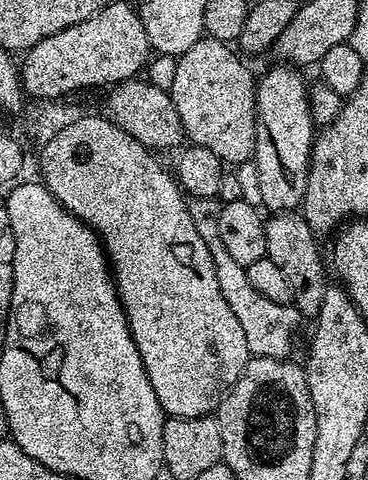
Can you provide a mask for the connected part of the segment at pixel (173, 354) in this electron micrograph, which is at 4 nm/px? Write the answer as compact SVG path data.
M83 116L61 129L40 148L40 154L41 181L68 213L91 226L102 239L132 340L136 340L144 372L152 380L152 392L160 400L163 415L171 418L213 415L252 355L236 315L220 292L212 252L208 252L208 244L200 240L200 232L192 224L187 195L182 193L173 173L154 159L157 157L147 146L116 128L104 116Z

